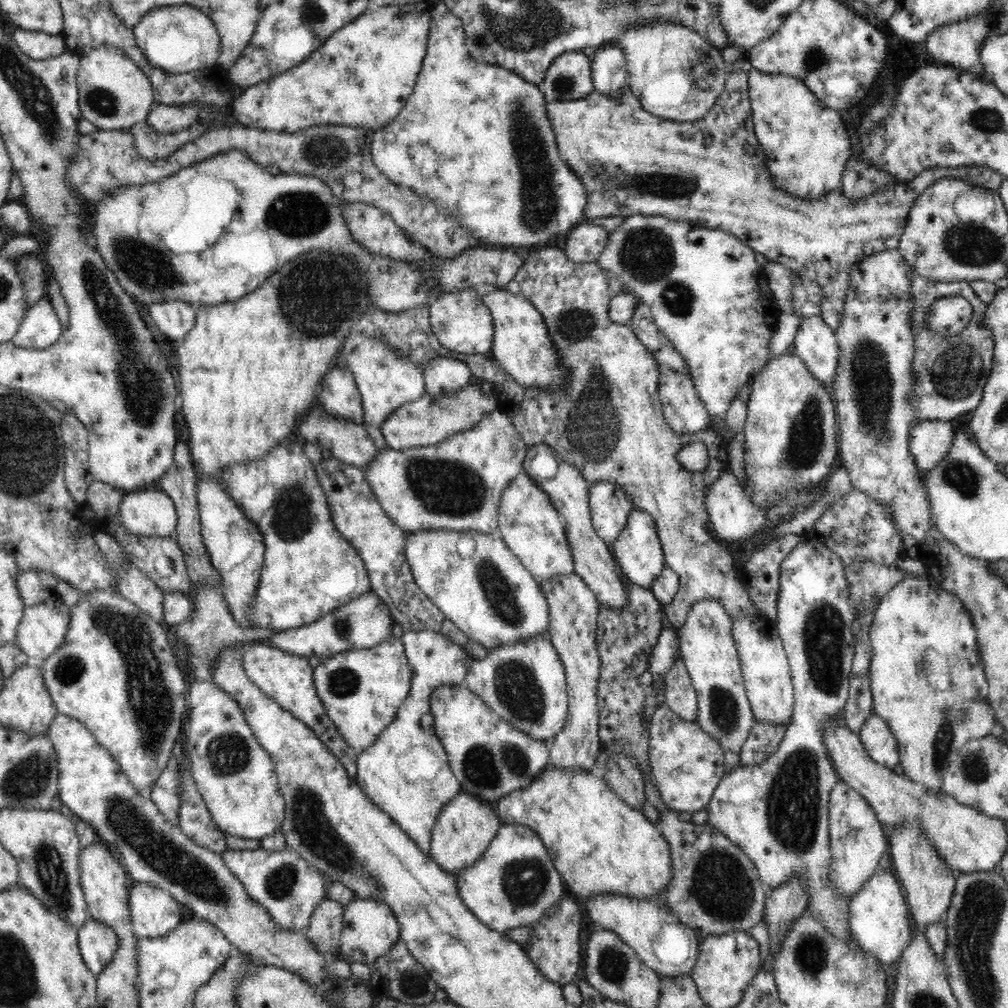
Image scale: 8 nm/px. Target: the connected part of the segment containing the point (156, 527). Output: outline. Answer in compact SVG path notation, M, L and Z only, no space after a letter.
M158 486L125 495L119 506L119 518L131 536L174 538L177 530L176 506Z

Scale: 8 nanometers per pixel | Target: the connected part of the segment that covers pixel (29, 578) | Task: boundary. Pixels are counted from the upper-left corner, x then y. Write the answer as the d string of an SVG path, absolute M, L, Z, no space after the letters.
M44 570L20 571L17 574L17 589L26 607L44 602L55 594L58 577Z

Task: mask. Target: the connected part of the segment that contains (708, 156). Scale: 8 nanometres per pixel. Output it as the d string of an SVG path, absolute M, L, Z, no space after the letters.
M730 72L724 91L717 98L712 110L694 122L663 120L646 112L633 95L629 82L618 98L602 100L595 92L574 101L550 102L546 112L561 159L576 173L586 189L587 201L583 210L585 221L622 215L646 214L665 216L672 220L688 220L692 224L722 230L738 237L752 250L796 272L808 280L817 282L824 293L820 306L822 320L834 331L838 330L846 292L849 290L852 266L860 264L867 256L883 250L898 249L908 213L913 202L939 178L952 177L976 187L997 190L1006 178L986 165L966 165L926 169L911 181L892 184L868 198L853 200L840 189L828 192L816 200L802 200L776 188L773 176L765 166L764 150L758 143L753 129L753 116L748 92L748 72Z

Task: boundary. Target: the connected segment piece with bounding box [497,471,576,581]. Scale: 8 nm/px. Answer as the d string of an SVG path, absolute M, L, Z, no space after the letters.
M522 471L506 487L502 495L499 507L499 529L497 534L503 537L507 547L537 581L574 573L576 571L574 558L572 550L568 546L564 526L560 526L560 528L548 528L552 522L546 520L546 536L536 536L534 534L536 532L534 526L528 526L524 522L520 524L520 520L518 520L518 516L522 516L524 506L540 506L542 508L542 516L544 516L544 512L554 512L550 496L546 495L529 475Z

